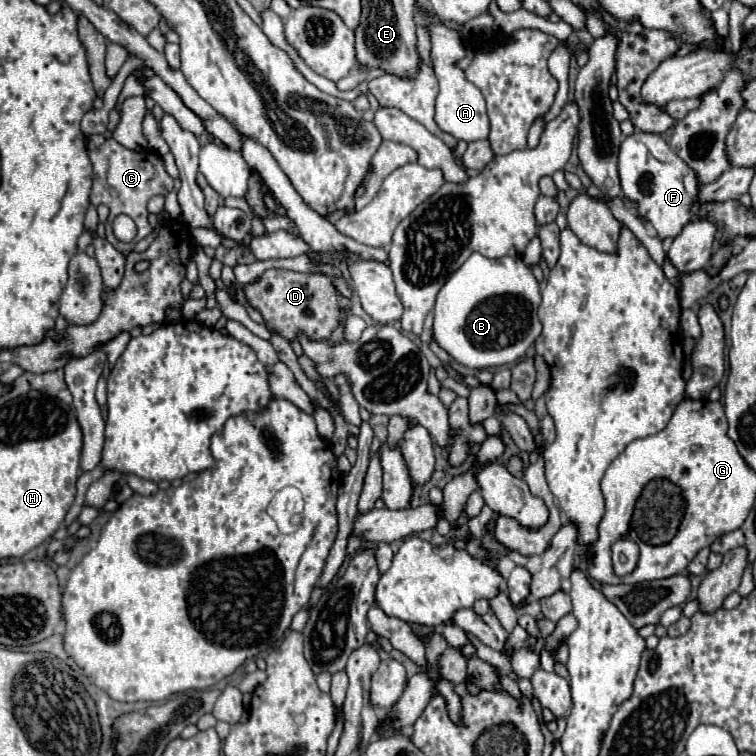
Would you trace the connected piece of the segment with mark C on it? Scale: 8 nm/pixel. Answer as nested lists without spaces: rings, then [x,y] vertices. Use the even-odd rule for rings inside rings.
[[[114,138],[106,140],[100,148],[90,150],[90,162],[94,166],[94,186],[92,186],[90,202],[92,202],[92,206],[104,204],[104,206],[110,208],[110,216],[106,220],[106,238],[108,238],[108,242],[116,250],[130,252],[142,238],[146,238],[146,236],[152,234],[152,228],[148,224],[148,210],[146,210],[148,200],[152,196],[156,196],[156,194],[166,196],[172,190],[174,180],[164,170],[164,164],[162,164],[162,158],[160,156],[156,156],[154,152],[148,152],[148,150],[142,150],[142,152],[128,150],[122,144],[118,144]],[[120,214],[130,216],[134,220],[134,224],[138,226],[136,238],[132,242],[128,242],[128,244],[126,242],[120,242],[114,236],[114,232],[112,232],[112,222]]]

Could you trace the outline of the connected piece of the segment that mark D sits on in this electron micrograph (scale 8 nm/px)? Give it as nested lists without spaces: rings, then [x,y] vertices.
[[[272,268],[266,270],[258,280],[242,286],[248,304],[258,310],[270,332],[280,334],[288,342],[294,342],[300,332],[308,336],[308,340],[326,340],[344,318],[346,310],[350,310],[350,298],[342,296],[334,288],[334,278],[318,272],[294,272]]]

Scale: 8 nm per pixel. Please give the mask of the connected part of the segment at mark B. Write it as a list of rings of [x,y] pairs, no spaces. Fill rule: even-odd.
[[[478,252],[470,254],[470,258],[446,280],[442,286],[436,306],[434,306],[434,338],[436,342],[462,366],[482,370],[504,364],[514,364],[520,360],[534,340],[540,336],[542,324],[536,316],[540,306],[540,286],[530,272],[530,268],[518,256],[504,256],[498,260],[490,260]]]

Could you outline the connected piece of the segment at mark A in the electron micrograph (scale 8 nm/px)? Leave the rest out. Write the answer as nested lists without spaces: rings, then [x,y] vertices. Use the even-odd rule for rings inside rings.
[[[428,26],[430,28],[430,36],[432,36],[432,62],[434,62],[434,72],[436,78],[440,82],[440,94],[436,98],[436,124],[440,126],[442,132],[452,134],[458,140],[464,142],[476,142],[476,140],[486,140],[490,134],[490,120],[486,114],[486,100],[482,96],[482,92],[464,78],[464,72],[460,68],[454,66],[456,60],[464,58],[466,54],[470,54],[470,44],[466,42],[466,38],[456,32],[456,30],[448,30],[444,26]]]

